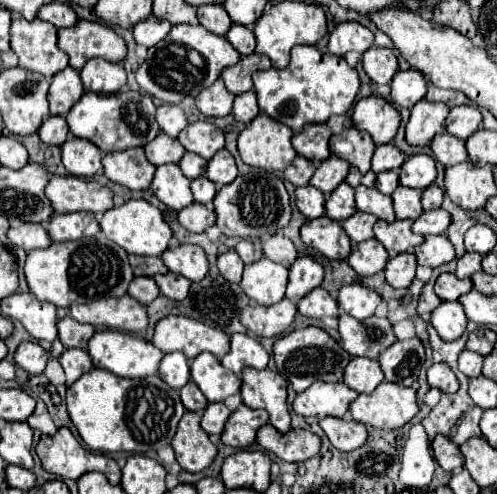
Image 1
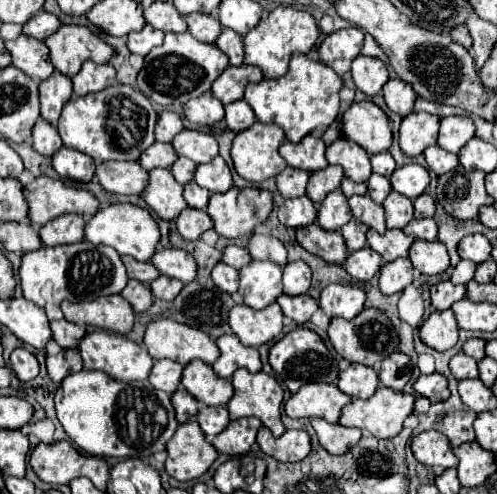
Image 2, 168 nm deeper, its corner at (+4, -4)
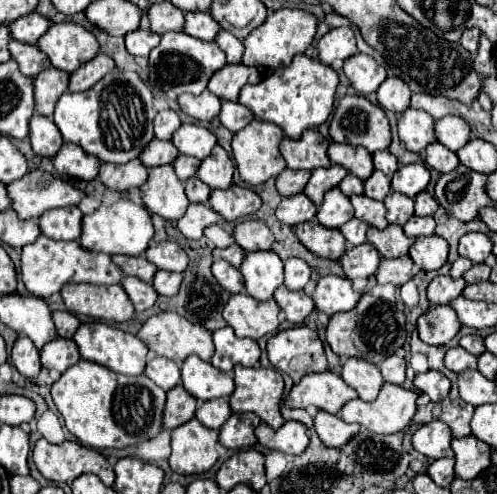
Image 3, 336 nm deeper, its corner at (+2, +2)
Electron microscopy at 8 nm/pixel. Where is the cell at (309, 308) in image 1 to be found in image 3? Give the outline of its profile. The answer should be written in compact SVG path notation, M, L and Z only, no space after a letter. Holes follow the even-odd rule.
M281 285L275 291L273 299L285 311L285 315L291 323L299 325L313 313L313 299L307 297L303 291L289 291L285 285Z

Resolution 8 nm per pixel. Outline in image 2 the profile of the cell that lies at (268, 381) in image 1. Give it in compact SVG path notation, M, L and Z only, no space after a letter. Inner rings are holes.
M237 369L231 383L235 387L235 395L227 405L231 419L257 417L275 437L281 437L285 431L281 423L283 389L277 379L263 371L249 373L247 369Z

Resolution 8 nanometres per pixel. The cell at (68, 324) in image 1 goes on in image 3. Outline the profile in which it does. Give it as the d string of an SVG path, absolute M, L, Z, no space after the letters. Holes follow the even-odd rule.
M55 311L53 313L53 323L55 323L55 327L57 327L57 333L59 333L59 337L65 337L65 339L73 339L73 335L75 335L75 331L79 329L79 319L73 315L73 313L69 313L69 311Z

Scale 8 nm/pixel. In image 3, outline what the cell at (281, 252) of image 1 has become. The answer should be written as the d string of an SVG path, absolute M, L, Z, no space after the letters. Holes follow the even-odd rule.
M243 221L235 227L235 243L245 249L247 253L251 251L267 251L273 245L273 233L263 221Z

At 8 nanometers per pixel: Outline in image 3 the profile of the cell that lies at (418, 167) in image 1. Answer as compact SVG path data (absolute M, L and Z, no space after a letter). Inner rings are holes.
M423 163L413 165L401 165L397 173L393 175L391 187L397 193L403 193L407 197L415 197L419 191L423 191L429 183L429 169Z

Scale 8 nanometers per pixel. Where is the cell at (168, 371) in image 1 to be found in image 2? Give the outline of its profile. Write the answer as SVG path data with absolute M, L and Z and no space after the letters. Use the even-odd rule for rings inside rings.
M159 359L153 363L149 381L153 387L165 391L165 393L173 393L179 383L181 383L181 371L183 367L171 359Z

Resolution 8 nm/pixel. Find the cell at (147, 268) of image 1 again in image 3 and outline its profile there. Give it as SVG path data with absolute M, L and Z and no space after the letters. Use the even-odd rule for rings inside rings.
M113 255L113 263L119 265L123 269L125 275L133 275L133 277L139 277L141 281L151 281L157 267L153 267L143 255L139 257L129 257L129 255Z

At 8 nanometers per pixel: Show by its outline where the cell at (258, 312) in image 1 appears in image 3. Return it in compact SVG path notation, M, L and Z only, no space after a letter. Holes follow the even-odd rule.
M247 293L231 295L223 309L225 321L235 329L237 337L259 339L279 327L279 305L275 299L257 301Z

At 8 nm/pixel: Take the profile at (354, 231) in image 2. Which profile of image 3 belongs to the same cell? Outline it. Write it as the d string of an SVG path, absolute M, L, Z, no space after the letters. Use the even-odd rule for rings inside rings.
M351 219L347 221L343 227L341 227L341 233L345 235L349 247L355 247L355 245L361 245L361 243L367 243L367 237L365 237L365 231L367 231L367 223L365 221L359 221L359 219Z

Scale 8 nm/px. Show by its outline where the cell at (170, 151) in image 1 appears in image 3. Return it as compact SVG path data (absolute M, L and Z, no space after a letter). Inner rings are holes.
M153 139L143 153L139 155L141 163L147 167L157 167L157 165L165 165L165 163L173 163L177 159L179 151L175 149L175 145L171 141L161 141L161 139Z

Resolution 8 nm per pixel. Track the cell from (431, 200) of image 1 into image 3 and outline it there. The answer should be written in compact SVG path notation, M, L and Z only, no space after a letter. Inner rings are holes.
M421 191L415 197L415 215L433 215L437 211L437 207L439 207L439 203L427 191Z

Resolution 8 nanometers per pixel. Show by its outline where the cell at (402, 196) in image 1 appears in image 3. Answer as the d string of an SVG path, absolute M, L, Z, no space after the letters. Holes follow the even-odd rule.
M391 191L383 199L383 203L387 207L387 221L389 223L405 225L405 221L409 221L409 217L413 215L413 199L409 199L407 195L401 195L397 191Z

